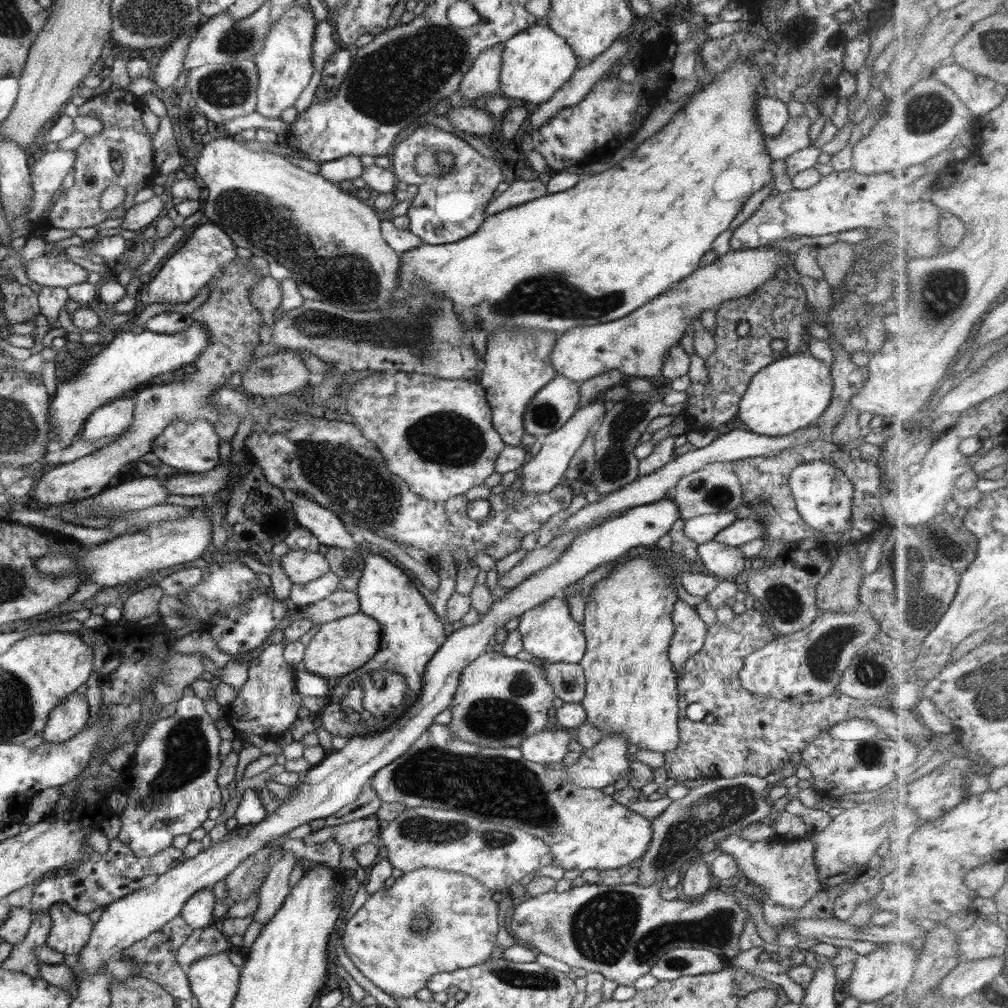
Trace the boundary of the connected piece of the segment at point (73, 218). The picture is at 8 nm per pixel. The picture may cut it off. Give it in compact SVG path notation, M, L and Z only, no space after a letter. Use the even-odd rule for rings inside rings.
M120 89L118 92L104 92L82 104L78 113L80 116L90 117L91 111L100 113L98 120L103 124L103 129L99 135L86 137L86 140L75 150L77 157L75 158L74 185L67 187L56 198L50 210L49 223L56 228L64 228L64 230L91 228L107 218L123 218L126 212L135 205L134 195L138 190L149 186L151 180L158 176L152 155L154 134L148 133L142 123L144 104L140 97L136 97L126 89ZM112 152L118 152L124 164L119 174L112 169L112 162L114 162ZM112 185L124 188L125 201L122 206L114 210L102 210L99 205L100 196Z

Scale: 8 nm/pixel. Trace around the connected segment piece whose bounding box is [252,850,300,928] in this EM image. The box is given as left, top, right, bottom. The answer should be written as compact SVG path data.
M292 850L282 854L282 858L272 866L259 890L259 906L255 912L254 922L260 923L263 928L274 918L280 910L284 899L290 894L290 874L300 861Z

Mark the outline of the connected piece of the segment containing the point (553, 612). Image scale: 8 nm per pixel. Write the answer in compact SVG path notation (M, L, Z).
M564 595L554 596L530 610L525 610L524 614L520 615L517 629L521 632L523 649L544 662L579 664L587 647L581 624L572 619Z

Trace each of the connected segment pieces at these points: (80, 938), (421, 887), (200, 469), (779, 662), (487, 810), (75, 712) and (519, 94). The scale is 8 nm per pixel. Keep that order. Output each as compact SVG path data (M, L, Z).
M63 902L53 904L48 914L51 916L51 933L47 945L66 955L79 954L93 928L89 916Z
M432 867L414 869L412 872L404 873L402 876L398 877L390 889L380 889L376 894L370 895L367 898L364 906L361 906L360 910L354 913L354 916L348 920L348 923L344 924L342 946L348 958L352 960L352 964L354 964L370 982L378 986L380 990L383 990L393 998L397 998L397 996L403 996L403 998L415 996L416 992L422 990L435 973L467 969L468 967L479 965L481 962L491 957L494 946L497 946L496 934L500 928L500 924L498 924L499 902L494 901L492 895L493 892L491 890L488 890L475 878L468 877L466 874L446 872L444 870L432 869Z
M207 418L175 420L152 441L152 454L180 473L205 473L220 463L220 438Z
M861 604L853 613L819 612L808 627L790 635L778 633L766 646L752 651L740 669L740 684L752 694L793 704L822 700L837 691L836 686L853 658L879 636L879 625Z
M432 723L428 730L425 730L416 742L410 747L410 750L385 766L381 768L372 777L372 786L378 795L380 801L388 803L402 803L406 806L406 809L414 809L416 806L430 806L441 810L456 810L461 813L468 814L469 816L480 818L480 820L502 820L506 822L506 826L514 826L514 828L520 828L520 830L527 830L528 834L536 836L540 841L544 842L552 854L552 866L562 868L565 871L568 870L579 870L586 871L589 869L595 870L614 870L622 868L631 864L640 858L643 858L644 854L647 852L650 842L652 842L652 828L651 821L643 818L640 814L632 812L626 808L626 806L619 804L611 798L611 796L606 796L601 790L594 790L593 788L584 788L572 786L568 782L567 774L564 769L553 770L548 768L546 765L536 764L535 762L530 762L523 757L519 747L507 746L500 748L490 748L485 746L480 746L479 744L473 742L466 742L461 738L455 736L455 732L448 726L439 723Z
M70 694L60 705L51 710L50 720L43 730L43 742L62 744L76 736L90 718L88 703L83 694Z
M547 23L529 26L526 30L512 35L512 38L503 42L498 94L506 98L512 98L512 100L521 100L524 104L542 105L543 102L550 100L565 82L568 82L578 66L580 66L580 60L577 60L577 56L568 46L565 38L552 32Z

